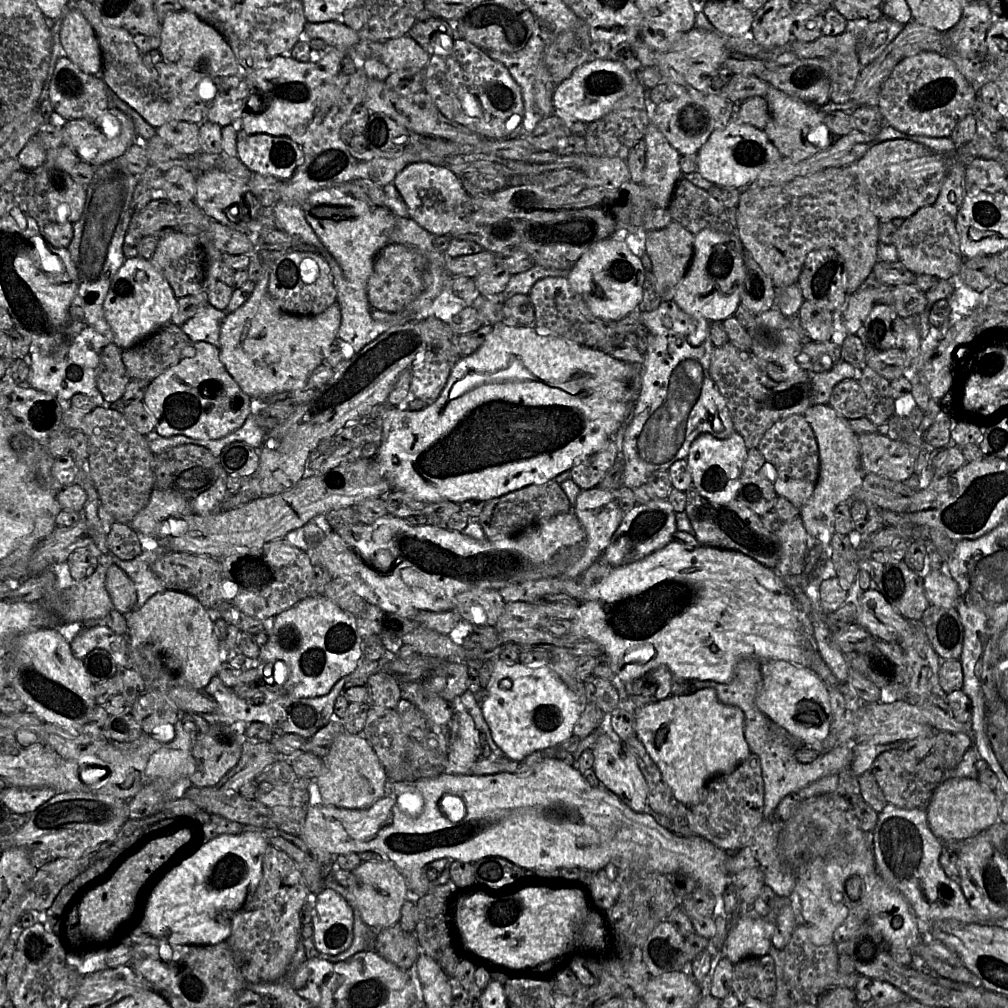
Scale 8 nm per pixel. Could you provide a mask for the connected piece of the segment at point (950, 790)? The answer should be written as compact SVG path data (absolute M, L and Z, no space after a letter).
M948 778L934 791L928 808L928 824L943 843L958 844L995 824L999 820L1000 803L997 794L977 779Z

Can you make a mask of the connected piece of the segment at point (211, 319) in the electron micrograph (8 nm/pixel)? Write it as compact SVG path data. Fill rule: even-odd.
M207 303L180 327L192 342L206 342L219 349L221 326L226 316L226 311Z

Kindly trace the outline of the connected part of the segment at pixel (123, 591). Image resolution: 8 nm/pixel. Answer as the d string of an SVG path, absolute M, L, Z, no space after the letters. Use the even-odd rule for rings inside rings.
M111 565L106 573L105 585L114 609L128 614L135 609L136 591L130 578L116 565Z

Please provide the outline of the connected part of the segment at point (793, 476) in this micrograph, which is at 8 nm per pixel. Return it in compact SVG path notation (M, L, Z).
M791 415L773 424L765 432L756 449L769 464L776 494L800 509L813 493L820 473L817 441L804 415Z

